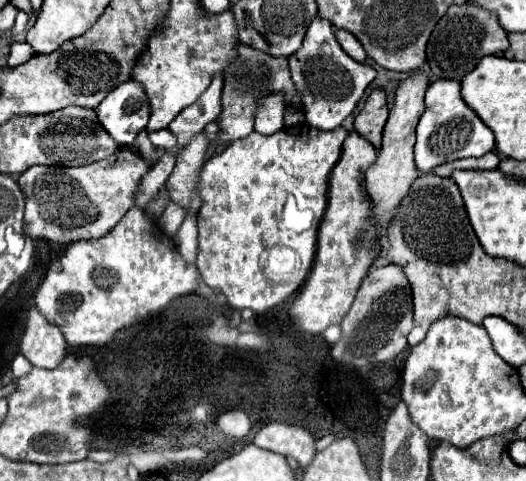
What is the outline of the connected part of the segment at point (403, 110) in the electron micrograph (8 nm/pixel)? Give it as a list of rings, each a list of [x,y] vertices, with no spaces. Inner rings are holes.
[[[416,72],[414,76],[400,82],[394,98],[394,108],[390,110],[388,122],[384,126],[384,138],[382,148],[378,152],[378,160],[368,168],[366,172],[366,192],[370,200],[374,202],[374,216],[380,220],[382,230],[392,220],[396,206],[406,196],[410,184],[418,178],[418,168],[414,164],[414,142],[416,142],[416,124],[420,116],[424,114],[424,92],[428,90],[428,76],[422,72]]]

